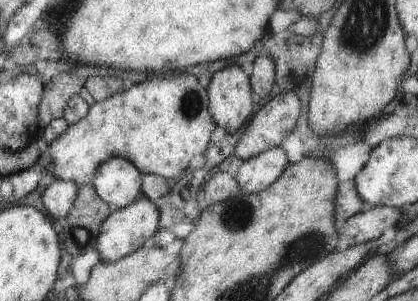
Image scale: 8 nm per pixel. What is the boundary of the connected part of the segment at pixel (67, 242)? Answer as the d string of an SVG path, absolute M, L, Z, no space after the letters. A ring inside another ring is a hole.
M84 184L76 192L70 211L63 217L62 247L71 256L95 249L99 225L111 214L111 209L93 190Z

